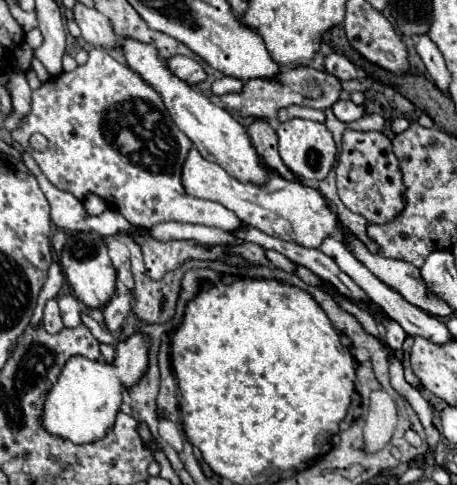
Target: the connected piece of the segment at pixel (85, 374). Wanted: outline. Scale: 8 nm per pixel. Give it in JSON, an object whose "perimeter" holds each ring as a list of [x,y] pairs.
{"perimeter":[[[133,332],[127,336],[127,340],[117,342],[117,354],[111,364],[105,360],[89,360],[85,356],[69,358],[55,386],[45,398],[41,426],[49,434],[71,440],[73,444],[89,444],[105,438],[115,424],[115,416],[123,400],[123,390],[135,386],[147,370],[149,344],[151,342],[147,334]]]}

